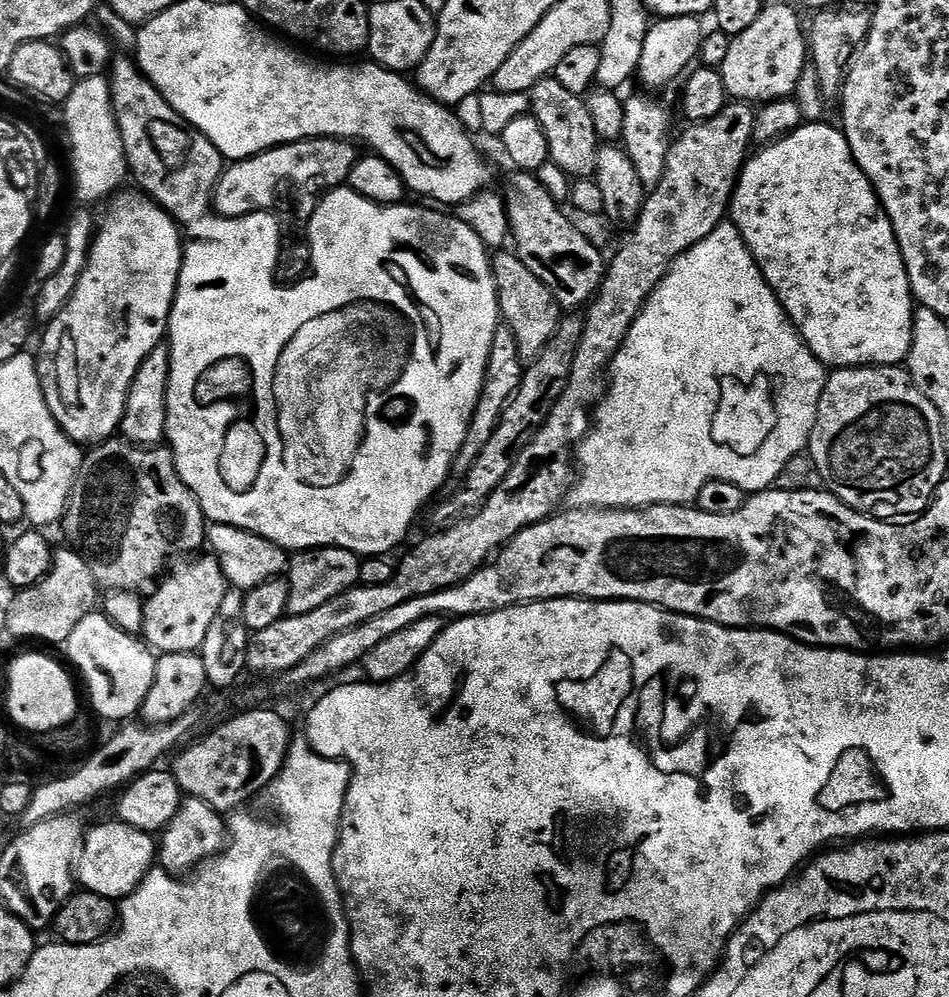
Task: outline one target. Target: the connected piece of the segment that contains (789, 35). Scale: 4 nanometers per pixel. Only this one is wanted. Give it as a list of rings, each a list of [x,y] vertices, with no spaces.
[[[765,3],[758,18],[742,34],[732,37],[726,62],[719,68],[720,77],[732,100],[743,100],[746,104],[763,106],[771,100],[786,100],[795,93],[798,82],[810,60],[810,44],[806,39],[806,28],[800,25],[800,16],[786,4]]]

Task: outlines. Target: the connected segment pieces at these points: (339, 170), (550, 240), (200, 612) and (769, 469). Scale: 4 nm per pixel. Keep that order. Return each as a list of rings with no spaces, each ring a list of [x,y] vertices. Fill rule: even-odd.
[[[321,138],[318,140],[299,140],[293,144],[283,144],[281,148],[271,148],[268,152],[259,152],[251,156],[249,160],[237,160],[227,165],[228,169],[219,173],[214,193],[214,208],[219,215],[238,218],[249,216],[255,212],[272,212],[275,204],[279,202],[280,196],[288,195],[290,199],[296,200],[298,207],[304,214],[310,214],[320,205],[327,193],[336,188],[347,185],[350,170],[358,159],[357,145],[346,140],[329,140]]]
[[[516,170],[511,174],[506,205],[510,236],[514,244],[516,240],[515,255],[532,271],[534,278],[547,286],[561,309],[583,309],[604,280],[606,256],[568,221],[567,214],[560,209],[563,207],[546,194],[542,182],[533,173]]]
[[[200,558],[189,559],[192,560],[189,564],[180,564],[176,569],[173,567],[155,585],[156,593],[143,601],[144,630],[142,636],[157,653],[199,652],[202,641],[206,638],[206,629],[214,620],[218,606],[224,601],[226,581],[220,564],[214,558],[196,559]]]
[[[722,222],[698,246],[689,252],[683,252],[672,264],[659,286],[652,291],[652,296],[644,303],[644,309],[630,326],[624,339],[624,345],[610,365],[610,379],[600,403],[594,409],[594,426],[585,431],[574,452],[578,465],[578,475],[566,497],[573,509],[578,508],[649,508],[655,504],[695,505],[702,486],[708,480],[729,480],[742,489],[745,494],[755,494],[771,489],[782,466],[790,458],[801,455],[812,439],[814,422],[818,414],[818,402],[826,386],[829,369],[808,349],[786,310],[778,302],[774,290],[766,282],[760,267],[754,262],[742,234],[731,222]]]

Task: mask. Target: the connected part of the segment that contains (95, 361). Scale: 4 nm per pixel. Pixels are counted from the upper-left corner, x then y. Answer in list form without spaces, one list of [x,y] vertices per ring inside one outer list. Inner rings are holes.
[[[121,190],[111,197],[108,217],[104,224],[102,220],[93,239],[82,278],[68,305],[45,327],[48,329],[38,351],[36,369],[46,402],[60,429],[81,446],[99,446],[117,435],[134,374],[138,374],[142,358],[165,339],[184,261],[180,225],[151,196],[140,190],[128,191]]]

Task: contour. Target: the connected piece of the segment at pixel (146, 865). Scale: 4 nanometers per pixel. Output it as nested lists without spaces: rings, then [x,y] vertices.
[[[118,818],[111,819],[93,828],[91,825],[85,831],[84,845],[76,861],[74,876],[83,891],[119,902],[136,891],[153,871],[158,860],[158,840],[153,833],[134,830],[134,826]]]

